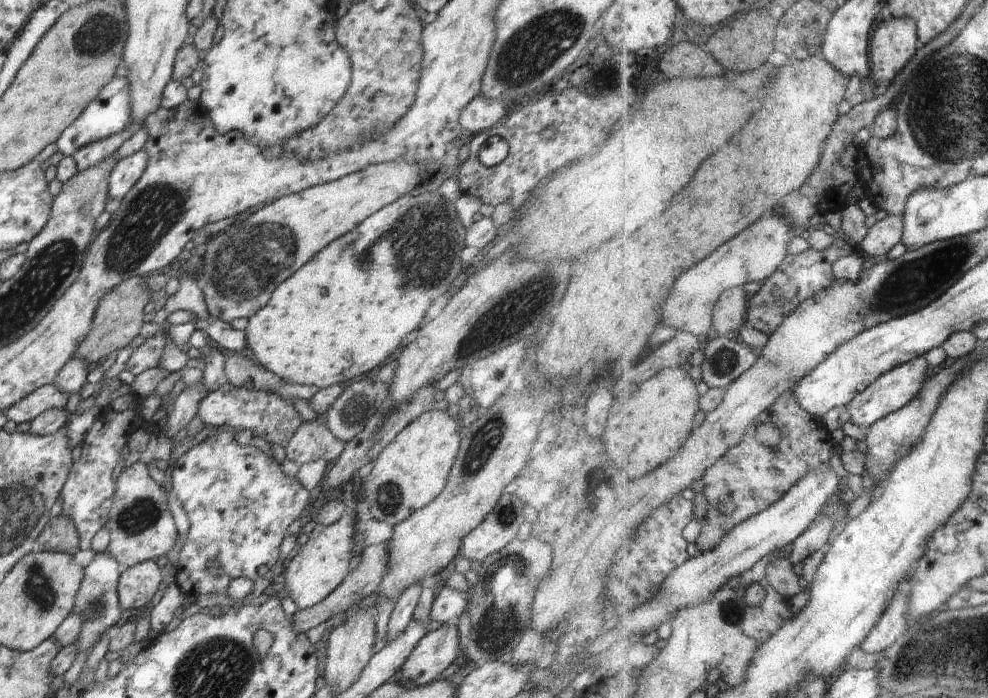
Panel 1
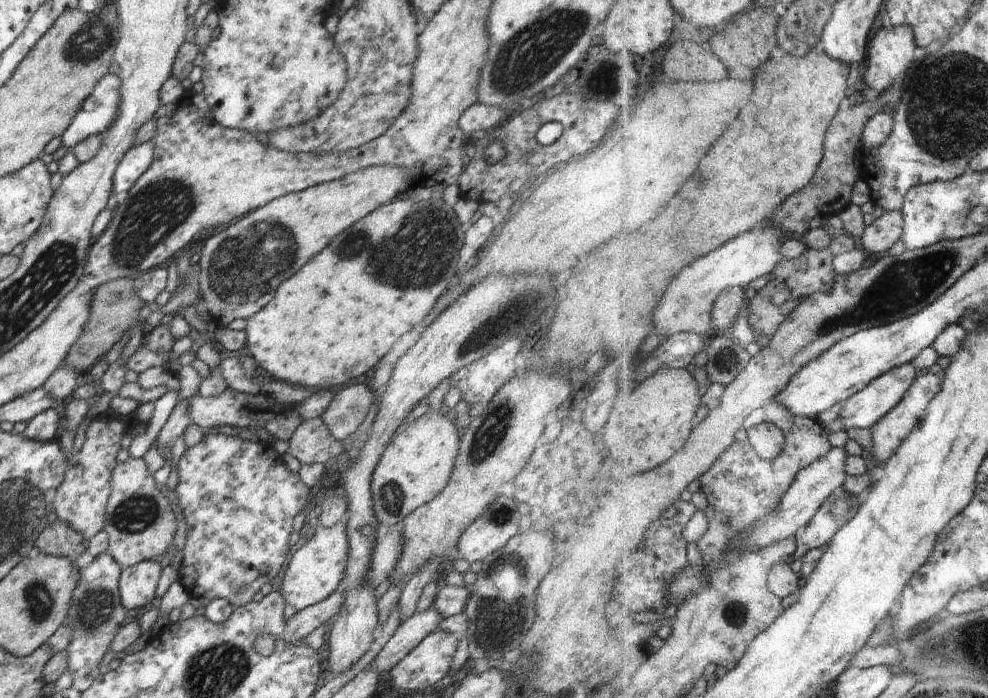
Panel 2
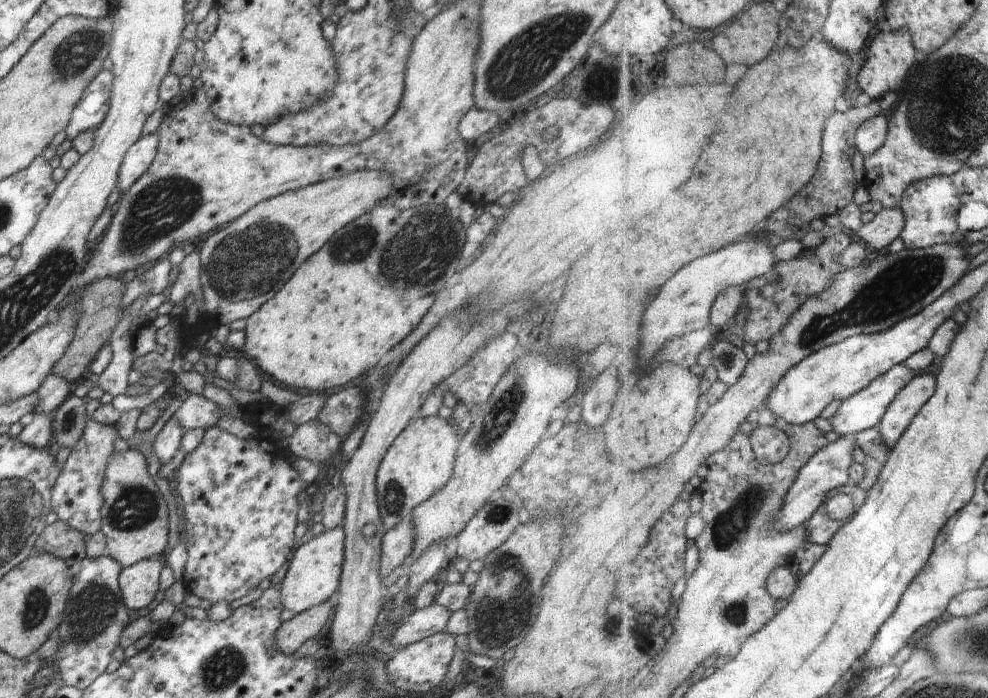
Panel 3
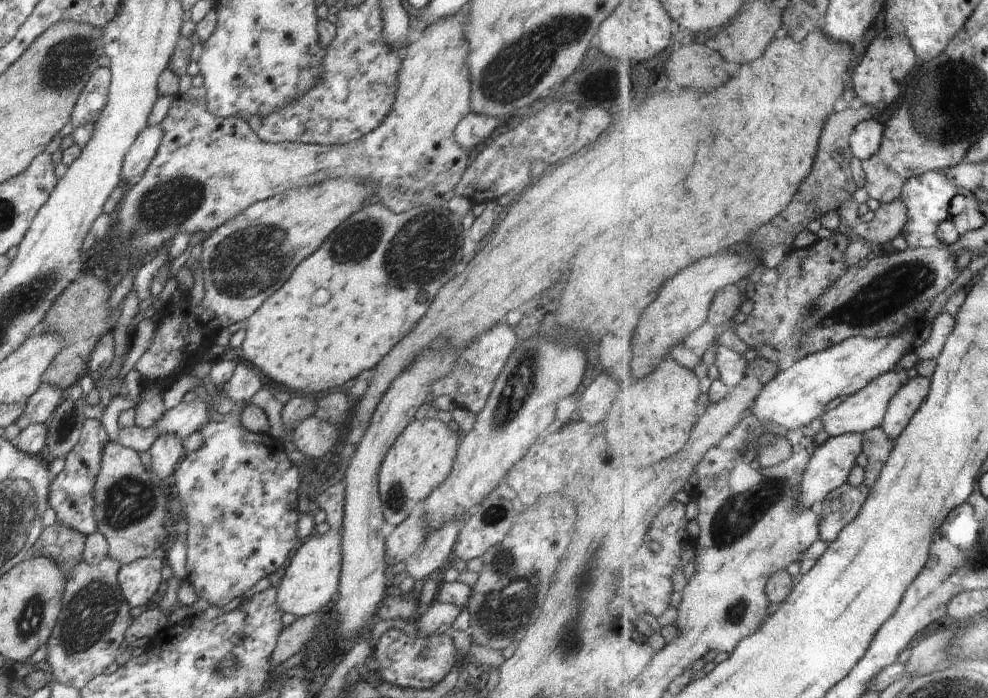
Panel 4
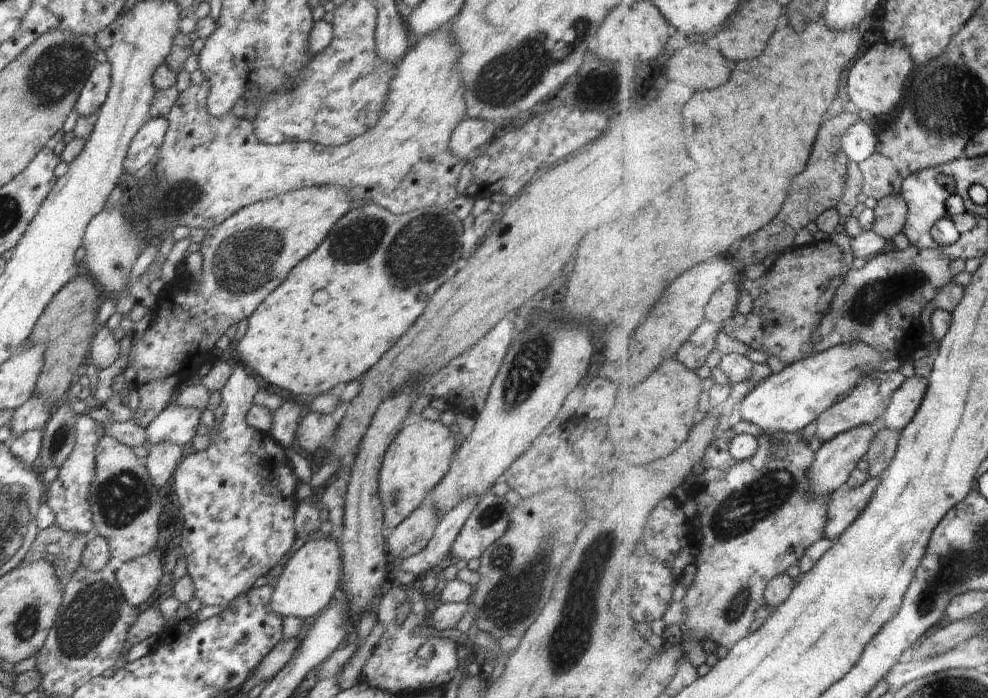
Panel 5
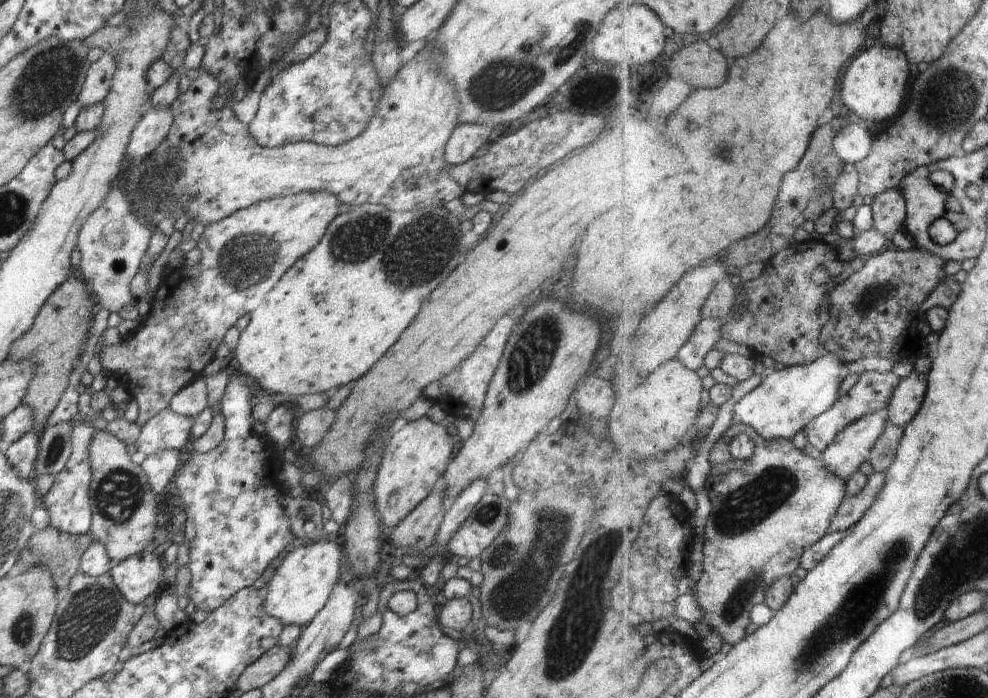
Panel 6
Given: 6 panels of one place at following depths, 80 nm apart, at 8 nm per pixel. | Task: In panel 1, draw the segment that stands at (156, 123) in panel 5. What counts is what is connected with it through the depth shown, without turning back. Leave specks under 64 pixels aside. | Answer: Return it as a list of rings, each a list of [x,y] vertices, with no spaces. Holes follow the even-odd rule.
[[[144,149],[119,160],[109,176],[108,198],[122,200],[138,182],[147,164],[148,155]]]

